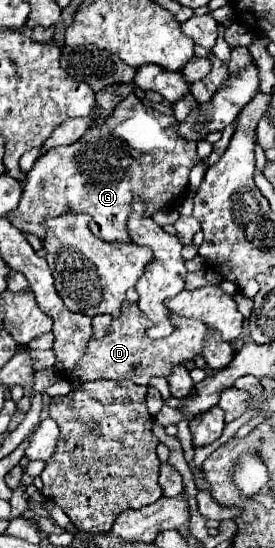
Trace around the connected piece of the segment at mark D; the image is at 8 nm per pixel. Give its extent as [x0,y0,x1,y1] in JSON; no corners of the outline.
[70,302,210,388]

